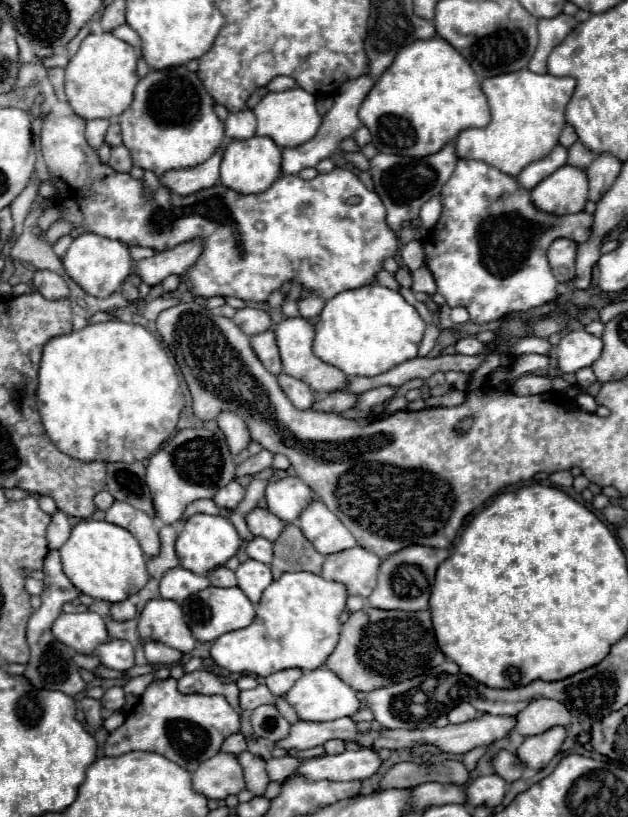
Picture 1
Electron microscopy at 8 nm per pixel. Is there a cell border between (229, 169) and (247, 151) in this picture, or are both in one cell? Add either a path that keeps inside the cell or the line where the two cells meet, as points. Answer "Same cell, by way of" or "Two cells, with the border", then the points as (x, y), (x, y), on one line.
Same cell, by way of (234, 171)

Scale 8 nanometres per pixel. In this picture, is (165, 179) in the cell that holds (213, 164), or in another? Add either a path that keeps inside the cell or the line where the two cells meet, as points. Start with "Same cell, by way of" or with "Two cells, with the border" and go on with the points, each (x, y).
Same cell, by way of (189, 175)

